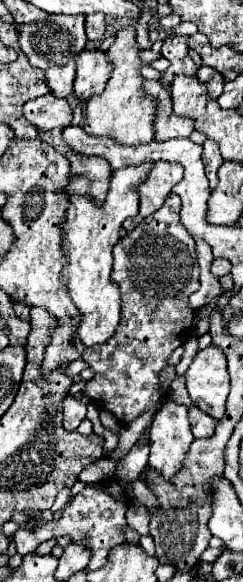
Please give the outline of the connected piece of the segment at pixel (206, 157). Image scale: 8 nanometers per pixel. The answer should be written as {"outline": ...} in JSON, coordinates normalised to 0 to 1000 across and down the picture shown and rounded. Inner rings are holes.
{"outline":[[[848,241],[840,244],[840,261],[831,261],[831,275],[840,275],[840,285],[848,285],[848,302],[864,309],[864,323],[881,323],[897,316],[897,289],[905,282],[922,278],[914,275],[914,265],[905,265],[905,254],[881,241]]]}

